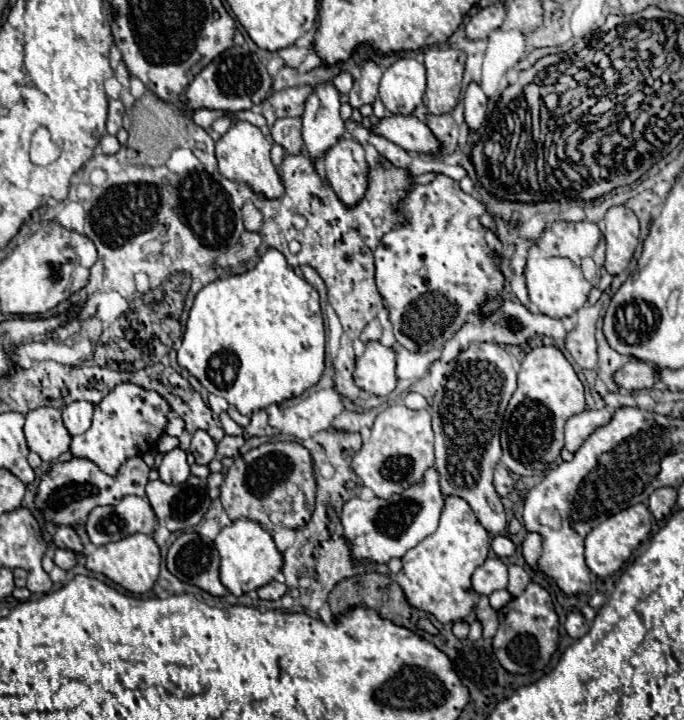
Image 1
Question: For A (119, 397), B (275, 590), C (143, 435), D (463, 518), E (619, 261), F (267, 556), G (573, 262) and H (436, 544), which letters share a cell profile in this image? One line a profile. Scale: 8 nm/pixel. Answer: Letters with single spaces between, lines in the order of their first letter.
A C
B
D H
E
F
G

